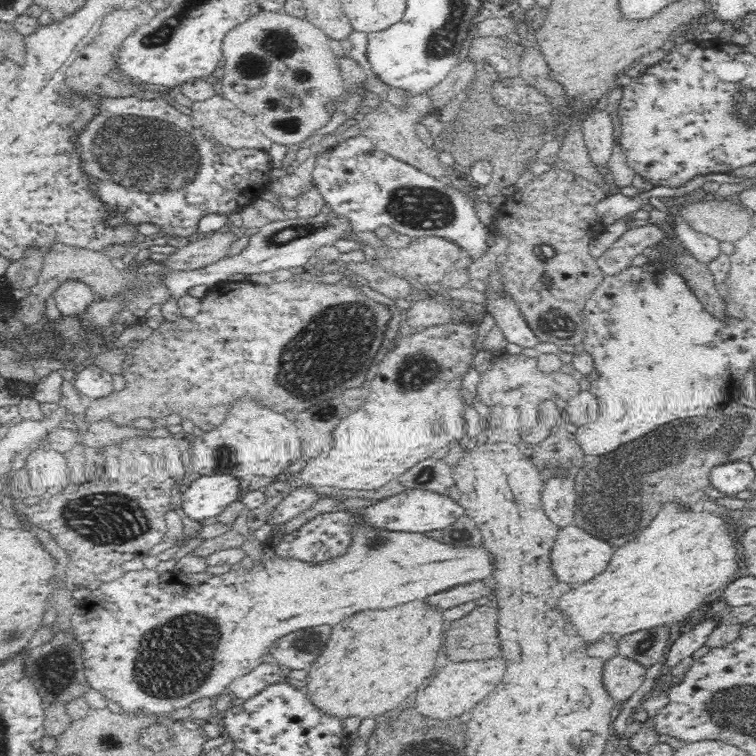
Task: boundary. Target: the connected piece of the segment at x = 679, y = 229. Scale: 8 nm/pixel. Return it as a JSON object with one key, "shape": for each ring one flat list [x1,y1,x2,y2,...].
{"shape":[[668,216,672,224,673,234,676,235,678,244,680,244,690,256,703,262,705,265,712,262,712,260,718,256,718,253,720,253,719,241,715,237,692,230,684,220,682,220,682,216,678,216,678,218,671,217,672,216]]}

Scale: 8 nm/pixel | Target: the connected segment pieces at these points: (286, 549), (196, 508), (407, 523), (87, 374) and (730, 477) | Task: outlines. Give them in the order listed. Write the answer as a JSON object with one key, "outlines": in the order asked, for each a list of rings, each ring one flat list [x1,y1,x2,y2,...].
{"outlines":[[[344,512,318,516,298,532,288,534,276,552,306,561,323,561,344,552,349,543,348,528,349,519]],[[234,474,189,477,189,487,181,494,184,512,192,519,205,522,238,500,240,480]],[[408,488,392,498,386,498,378,504,366,508,366,512,370,517,370,524,394,528,394,530,412,530,412,532,430,532,430,530,448,528,466,514,466,510,459,501,456,502,447,493]],[[84,366,75,374,75,389,86,399,104,397,113,388,114,376,98,366]],[[746,460,726,463,714,468,709,476,710,488,727,496,735,496,752,486,755,469]]]}

